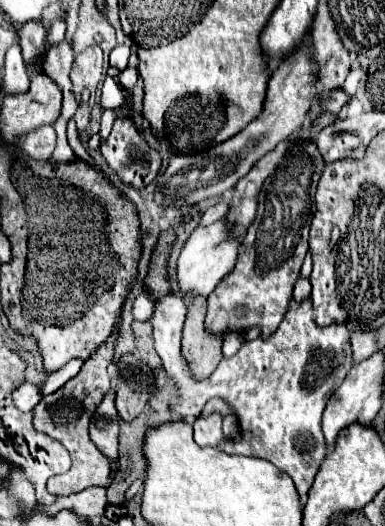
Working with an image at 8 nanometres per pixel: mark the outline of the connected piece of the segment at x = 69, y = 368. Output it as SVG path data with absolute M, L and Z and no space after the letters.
M69 360L63 368L59 368L57 372L51 372L43 384L43 394L51 394L59 390L67 380L71 380L81 370L81 366L83 366L83 360Z

